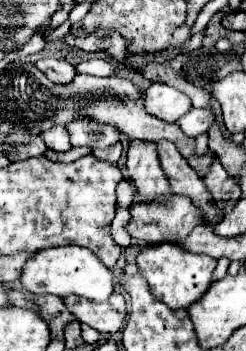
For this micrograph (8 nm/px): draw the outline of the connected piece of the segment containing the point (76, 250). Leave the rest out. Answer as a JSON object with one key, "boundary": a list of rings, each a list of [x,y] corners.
{"boundary":[[[56,246],[56,248],[48,248],[48,250],[40,250],[36,252],[24,266],[22,272],[22,286],[34,294],[54,294],[54,296],[68,296],[68,294],[76,294],[88,300],[96,300],[96,302],[104,302],[108,300],[108,296],[114,292],[118,284],[116,272],[106,268],[102,264],[100,258],[94,256],[94,252],[90,252],[88,248],[82,246]]]}

